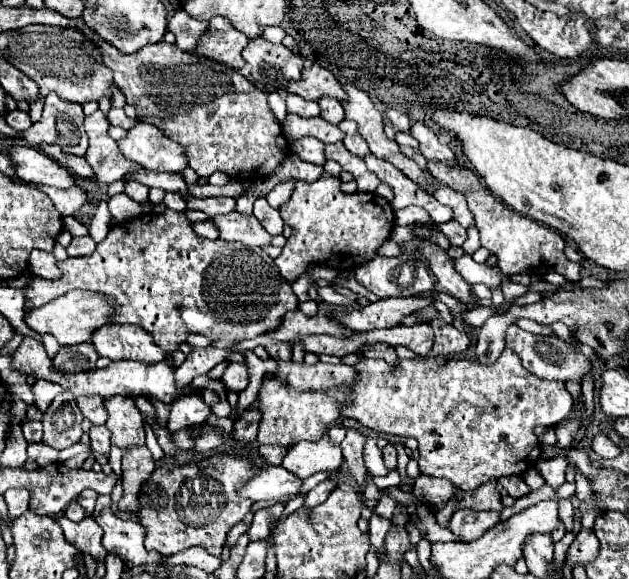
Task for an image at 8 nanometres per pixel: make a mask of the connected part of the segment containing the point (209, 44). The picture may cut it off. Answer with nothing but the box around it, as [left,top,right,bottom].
[199,17,249,69]

